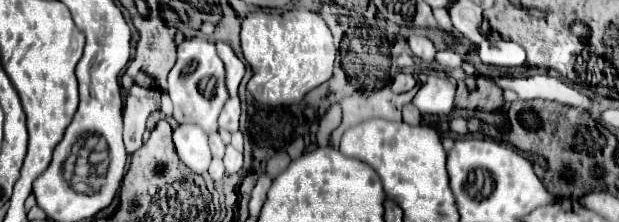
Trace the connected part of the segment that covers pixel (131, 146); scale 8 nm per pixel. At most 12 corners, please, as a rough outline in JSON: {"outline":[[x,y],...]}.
{"outline":[[128,94],[124,144],[128,156],[142,146],[150,112],[160,106]]}

